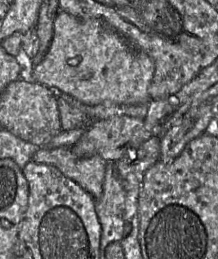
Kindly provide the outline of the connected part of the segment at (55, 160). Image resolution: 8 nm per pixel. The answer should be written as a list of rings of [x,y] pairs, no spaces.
[[[39,147],[32,161],[57,168],[66,177],[80,185],[94,200],[102,196],[107,162],[100,156],[78,158],[67,147],[53,149]]]

